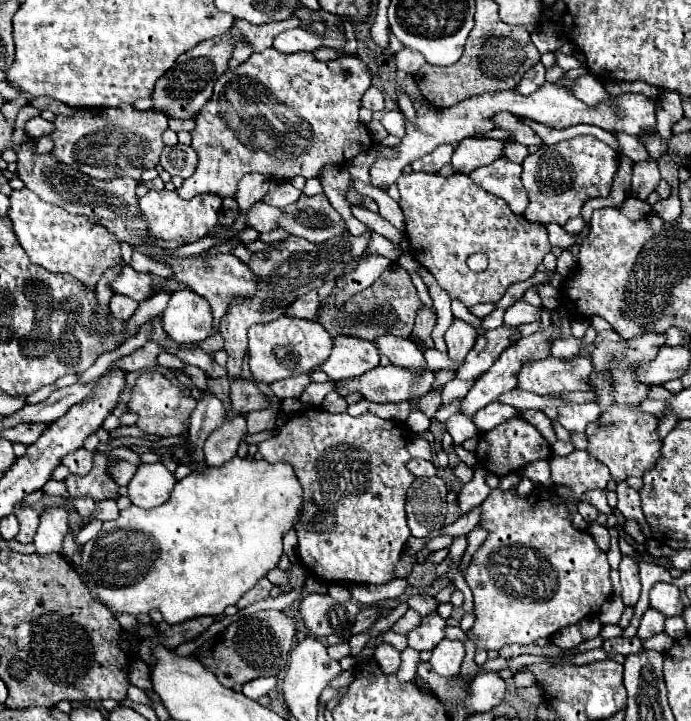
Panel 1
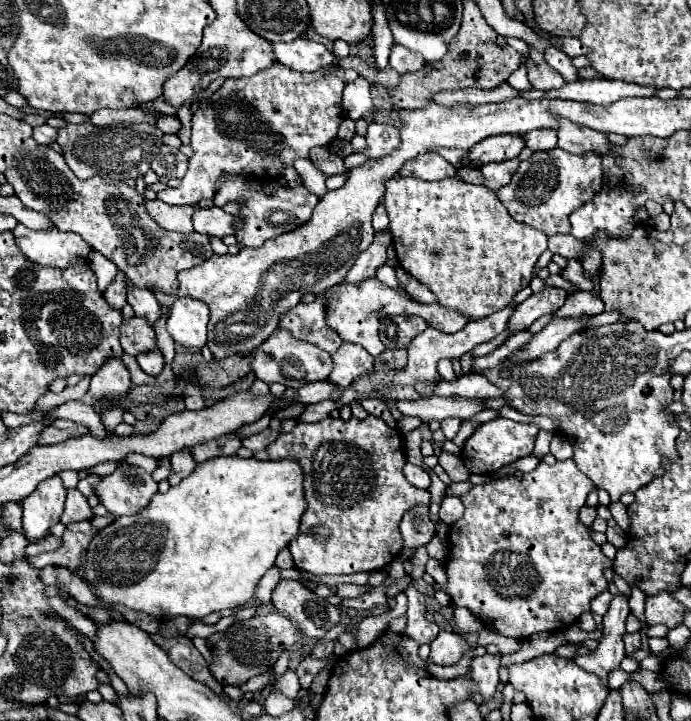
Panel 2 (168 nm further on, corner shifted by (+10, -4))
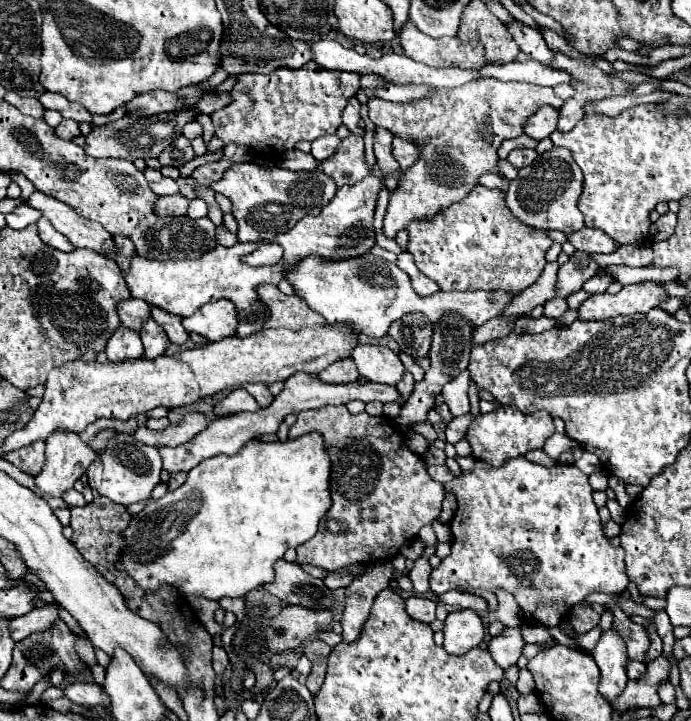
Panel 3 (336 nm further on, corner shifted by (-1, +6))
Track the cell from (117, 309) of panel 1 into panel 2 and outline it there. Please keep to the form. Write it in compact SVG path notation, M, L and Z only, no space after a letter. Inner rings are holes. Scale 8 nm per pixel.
M118 270L112 284L104 290L104 298L114 308L122 308L126 304L126 276L124 276L124 272Z

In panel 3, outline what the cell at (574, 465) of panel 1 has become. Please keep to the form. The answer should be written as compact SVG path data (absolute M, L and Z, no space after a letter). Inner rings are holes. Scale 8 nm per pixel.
M525 456L523 458L511 458L507 460L503 466L493 468L487 466L485 462L475 462L475 470L473 472L463 472L459 478L455 478L453 482L447 482L445 490L451 490L457 496L457 512L451 520L451 532L453 532L453 546L451 546L451 554L447 558L441 560L441 564L431 572L431 590L435 594L443 594L447 590L489 590L489 592L497 592L497 590L505 590L509 594L515 596L519 608L523 610L525 618L543 626L557 626L575 604L585 602L585 598L593 592L623 592L627 588L627 574L625 574L625 550L621 546L613 546L611 538L605 534L603 530L603 522L597 514L597 506L593 502L593 488L589 486L589 478L587 474L583 474L575 464L553 464L553 466L541 466L541 464L533 464L529 462Z

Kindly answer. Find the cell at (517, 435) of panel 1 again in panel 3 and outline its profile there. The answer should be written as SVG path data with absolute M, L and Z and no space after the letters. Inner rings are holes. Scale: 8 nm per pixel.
M501 406L489 414L477 416L469 430L467 430L467 440L473 448L473 458L487 462L489 466L501 466L507 458L517 458L521 454L527 454L529 450L537 450L543 446L543 442L555 432L553 418L545 412L539 410L533 414L521 414L513 406Z

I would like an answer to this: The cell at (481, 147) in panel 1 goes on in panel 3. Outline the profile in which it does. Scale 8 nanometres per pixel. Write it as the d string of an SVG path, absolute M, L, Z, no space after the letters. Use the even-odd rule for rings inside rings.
M543 106L533 116L529 116L529 120L523 124L523 134L531 136L535 140L547 138L555 130L555 122L559 118L557 114L559 114L559 110L551 110L551 106Z

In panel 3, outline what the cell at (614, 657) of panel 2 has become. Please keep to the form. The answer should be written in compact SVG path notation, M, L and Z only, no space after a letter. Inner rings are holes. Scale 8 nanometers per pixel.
M615 628L603 632L591 656L601 670L599 690L603 696L607 696L609 702L613 702L623 692L623 686L629 680L627 678L629 656L627 656L627 646L623 636Z

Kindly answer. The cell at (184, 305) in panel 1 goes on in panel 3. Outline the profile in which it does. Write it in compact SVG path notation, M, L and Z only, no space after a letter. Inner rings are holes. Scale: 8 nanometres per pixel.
M215 300L201 306L193 316L183 318L183 326L189 332L201 334L207 340L221 340L235 334L237 318L235 306L227 300Z

